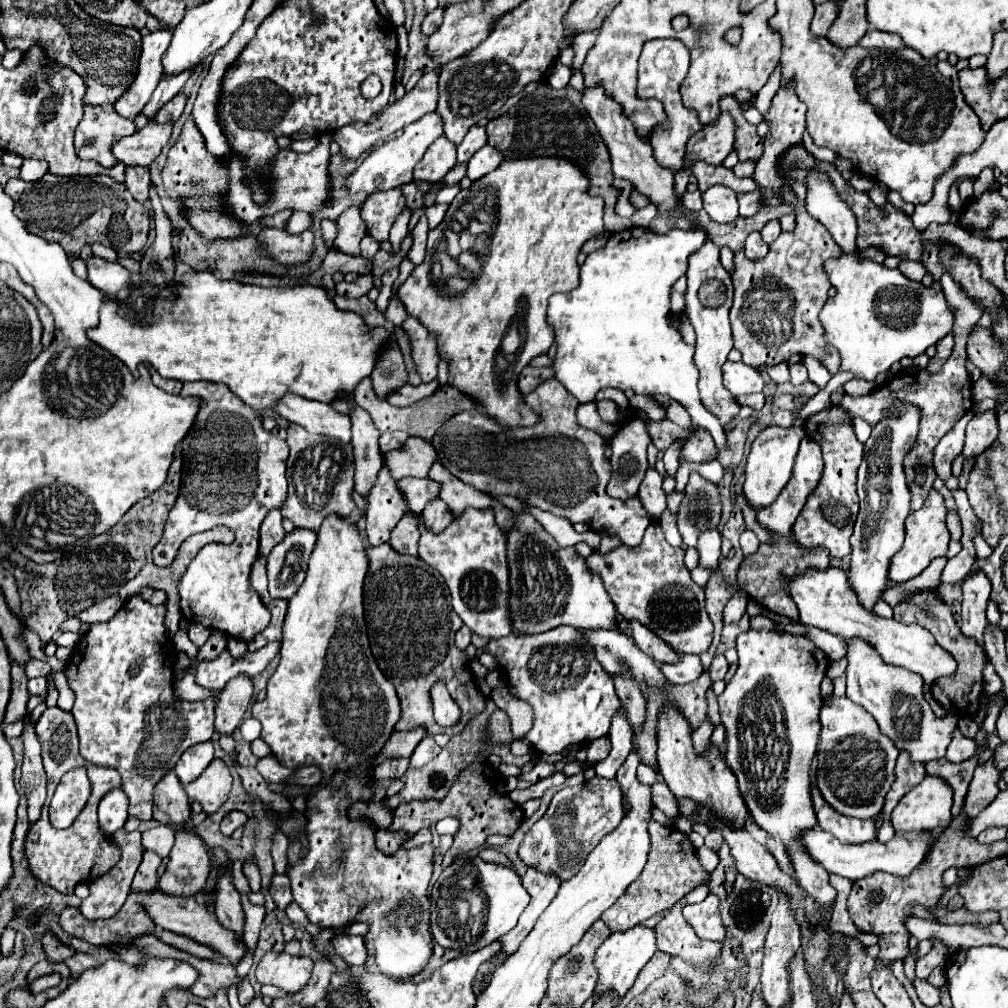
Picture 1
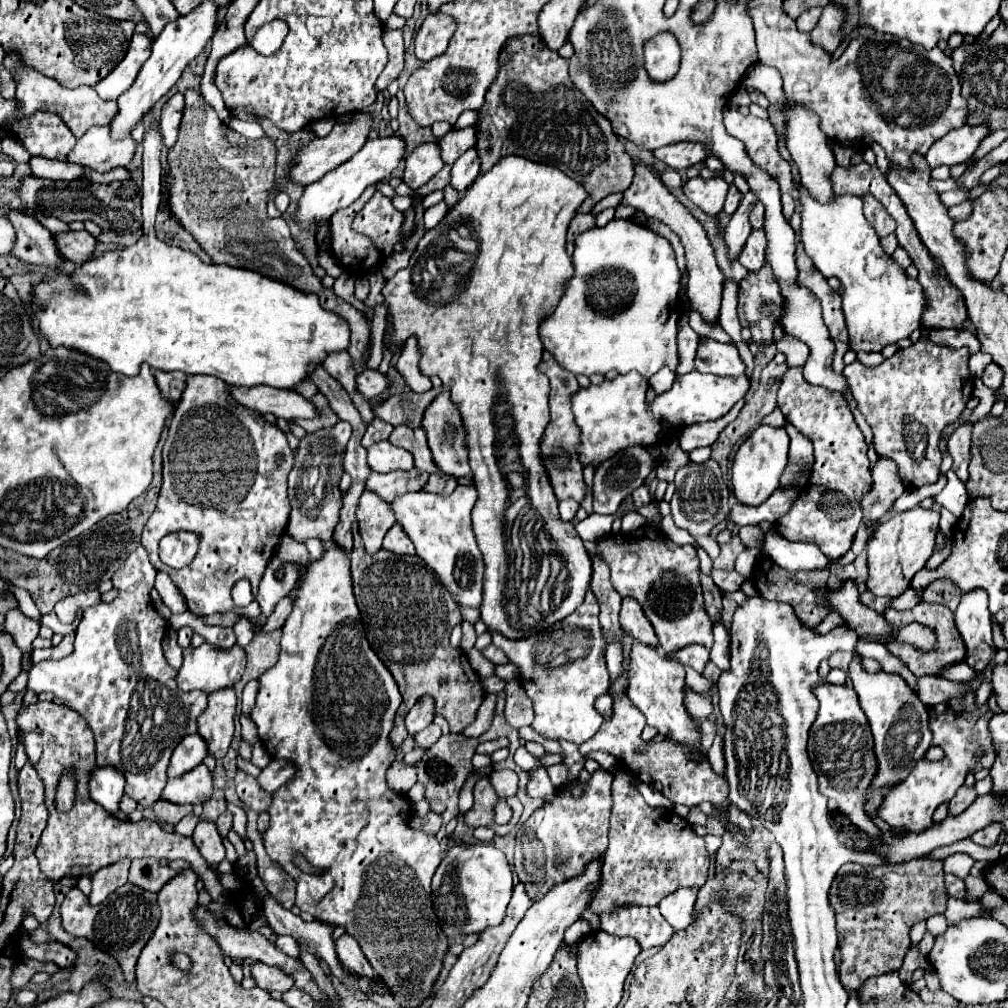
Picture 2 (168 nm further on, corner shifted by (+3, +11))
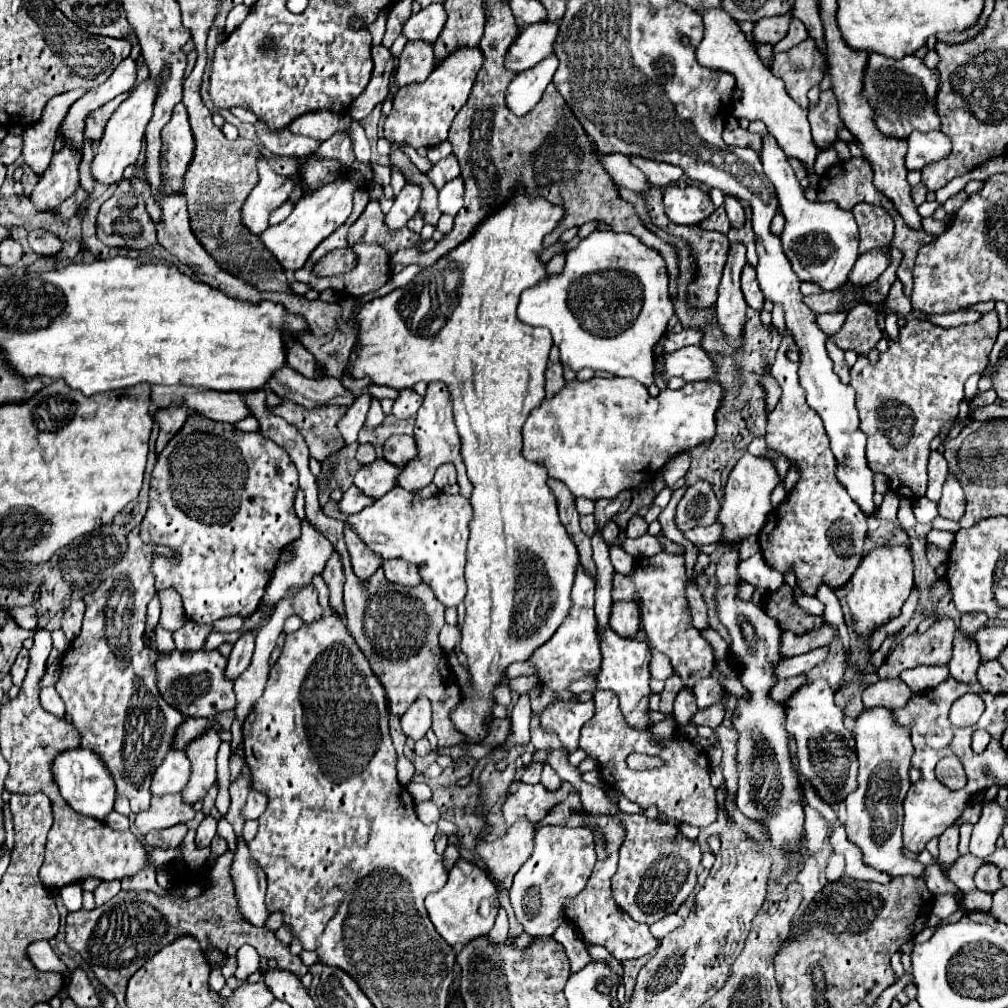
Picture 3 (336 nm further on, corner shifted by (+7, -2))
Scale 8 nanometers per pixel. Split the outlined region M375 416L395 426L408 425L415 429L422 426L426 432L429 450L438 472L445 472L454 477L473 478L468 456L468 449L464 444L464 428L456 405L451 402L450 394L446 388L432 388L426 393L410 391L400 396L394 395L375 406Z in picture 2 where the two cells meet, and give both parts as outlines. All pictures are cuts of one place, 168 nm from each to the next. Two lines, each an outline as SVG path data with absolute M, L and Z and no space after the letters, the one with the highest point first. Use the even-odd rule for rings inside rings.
M432 388L426 393L410 391L400 396L391 396L375 406L374 414L393 427L408 425L408 428L415 429L422 426L423 412L442 390L443 388Z
M446 388L438 393L427 409L423 412L422 427L427 436L429 450L438 472L445 472L454 477L473 478L468 456L468 449L464 444L464 428L456 405L451 402L450 394Z

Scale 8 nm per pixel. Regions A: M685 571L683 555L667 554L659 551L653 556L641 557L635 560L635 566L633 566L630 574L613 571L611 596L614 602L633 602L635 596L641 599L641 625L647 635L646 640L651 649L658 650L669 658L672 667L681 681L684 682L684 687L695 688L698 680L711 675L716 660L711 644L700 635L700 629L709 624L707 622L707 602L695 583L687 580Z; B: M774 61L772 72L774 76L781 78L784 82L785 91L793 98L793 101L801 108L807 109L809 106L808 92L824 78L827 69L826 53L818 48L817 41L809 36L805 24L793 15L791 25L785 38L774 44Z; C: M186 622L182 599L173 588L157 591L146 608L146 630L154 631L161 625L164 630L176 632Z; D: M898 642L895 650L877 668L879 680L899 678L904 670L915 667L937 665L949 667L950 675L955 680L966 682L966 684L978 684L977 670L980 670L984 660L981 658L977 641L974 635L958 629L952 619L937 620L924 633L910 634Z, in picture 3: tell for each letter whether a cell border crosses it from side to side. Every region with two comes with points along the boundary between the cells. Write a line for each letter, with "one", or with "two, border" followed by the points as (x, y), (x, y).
A: two, border (689, 582), (685, 586), (685, 595), (689, 604), (691, 621), (699, 629)
B: two, border (809, 37), (785, 51), (776, 53)
C: two, border (156, 594), (159, 601), (159, 624)
D: two, border (957, 628), (951, 643), (949, 666)

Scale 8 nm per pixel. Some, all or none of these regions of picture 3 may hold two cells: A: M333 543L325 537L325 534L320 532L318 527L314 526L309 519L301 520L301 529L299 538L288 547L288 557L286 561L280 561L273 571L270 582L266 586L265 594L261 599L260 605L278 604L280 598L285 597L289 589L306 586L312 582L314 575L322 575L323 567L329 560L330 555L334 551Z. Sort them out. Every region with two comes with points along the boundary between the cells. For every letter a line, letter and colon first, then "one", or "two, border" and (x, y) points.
A: one

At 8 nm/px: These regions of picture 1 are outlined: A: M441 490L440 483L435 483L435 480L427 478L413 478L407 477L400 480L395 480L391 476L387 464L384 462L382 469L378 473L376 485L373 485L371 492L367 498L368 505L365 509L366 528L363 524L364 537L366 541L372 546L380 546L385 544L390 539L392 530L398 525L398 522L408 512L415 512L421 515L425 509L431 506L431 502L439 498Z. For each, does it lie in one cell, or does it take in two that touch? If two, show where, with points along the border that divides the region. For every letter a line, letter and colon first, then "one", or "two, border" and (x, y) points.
A: two, border (397, 480), (396, 485), (403, 494), (409, 511)

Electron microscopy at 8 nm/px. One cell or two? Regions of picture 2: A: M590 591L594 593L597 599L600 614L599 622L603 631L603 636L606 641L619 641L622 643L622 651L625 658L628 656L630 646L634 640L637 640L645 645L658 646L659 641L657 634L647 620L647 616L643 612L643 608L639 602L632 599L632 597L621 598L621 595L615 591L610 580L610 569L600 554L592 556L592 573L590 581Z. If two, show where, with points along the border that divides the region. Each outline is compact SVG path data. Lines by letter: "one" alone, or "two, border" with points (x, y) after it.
A: two, border (622, 598), (618, 612), (619, 624), (633, 640)

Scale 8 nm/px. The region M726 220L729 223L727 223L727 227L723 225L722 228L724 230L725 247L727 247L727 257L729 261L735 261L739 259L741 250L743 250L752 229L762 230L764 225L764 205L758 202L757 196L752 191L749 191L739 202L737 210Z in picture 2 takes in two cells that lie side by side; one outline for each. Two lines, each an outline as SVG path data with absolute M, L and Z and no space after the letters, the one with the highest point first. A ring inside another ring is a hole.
M749 191L739 202L739 207L730 217L727 217L727 227L723 225L725 247L727 247L727 257L729 261L738 260L741 250L747 242L752 231L749 221L749 213L755 203L758 203L757 196Z
M760 202L755 203L749 213L749 221L752 229L762 230L764 225L764 205Z

